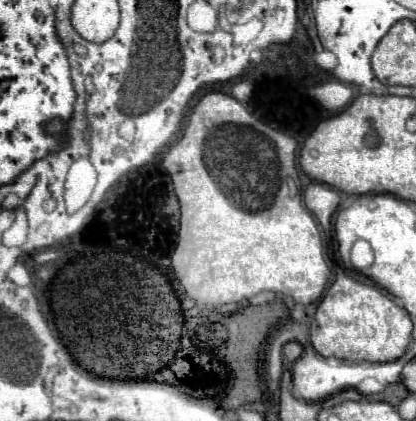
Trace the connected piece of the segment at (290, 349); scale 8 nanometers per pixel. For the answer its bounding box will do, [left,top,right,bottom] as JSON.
[283,341,303,365]

